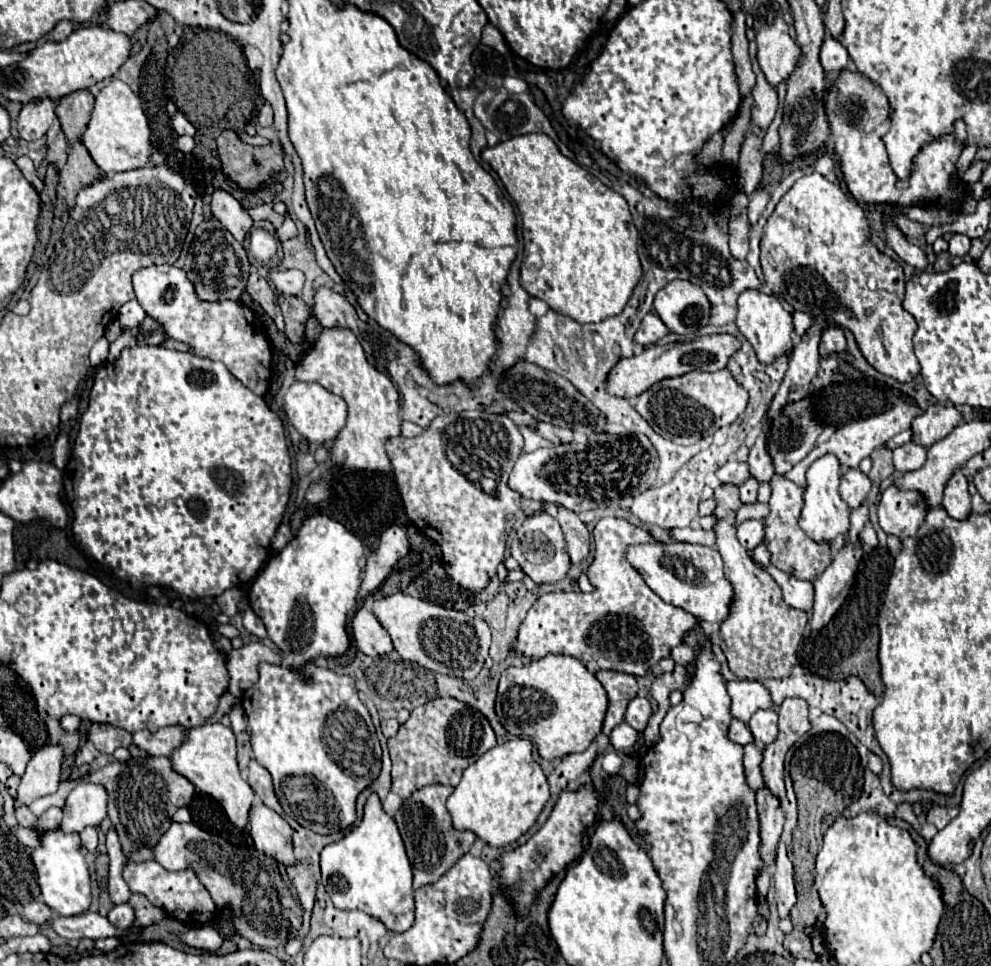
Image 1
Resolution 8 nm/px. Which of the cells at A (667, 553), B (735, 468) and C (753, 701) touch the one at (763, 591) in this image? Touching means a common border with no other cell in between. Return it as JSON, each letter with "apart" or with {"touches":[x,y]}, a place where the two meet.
{"A":{"touches":[727,581]},"B":{"touches":[731,483]},"C":{"touches":[748,679]}}

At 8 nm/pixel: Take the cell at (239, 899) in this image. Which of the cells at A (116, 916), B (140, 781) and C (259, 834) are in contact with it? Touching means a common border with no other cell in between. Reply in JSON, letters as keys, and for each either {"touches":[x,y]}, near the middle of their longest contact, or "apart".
{"A":"apart","B":{"touches":[162,835]},"C":{"touches":[273,857]}}

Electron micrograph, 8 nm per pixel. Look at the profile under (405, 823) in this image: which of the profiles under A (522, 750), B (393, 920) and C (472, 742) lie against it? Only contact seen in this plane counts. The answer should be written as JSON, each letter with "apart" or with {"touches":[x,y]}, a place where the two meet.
{"A":{"touches":[451,818]},"B":{"touches":[406,852]},"C":{"touches":[428,785]}}

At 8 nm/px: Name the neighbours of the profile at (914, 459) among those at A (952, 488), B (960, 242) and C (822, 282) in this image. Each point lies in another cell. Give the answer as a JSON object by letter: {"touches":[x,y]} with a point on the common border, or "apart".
{"A":"apart","B":"apart","C":"apart"}

